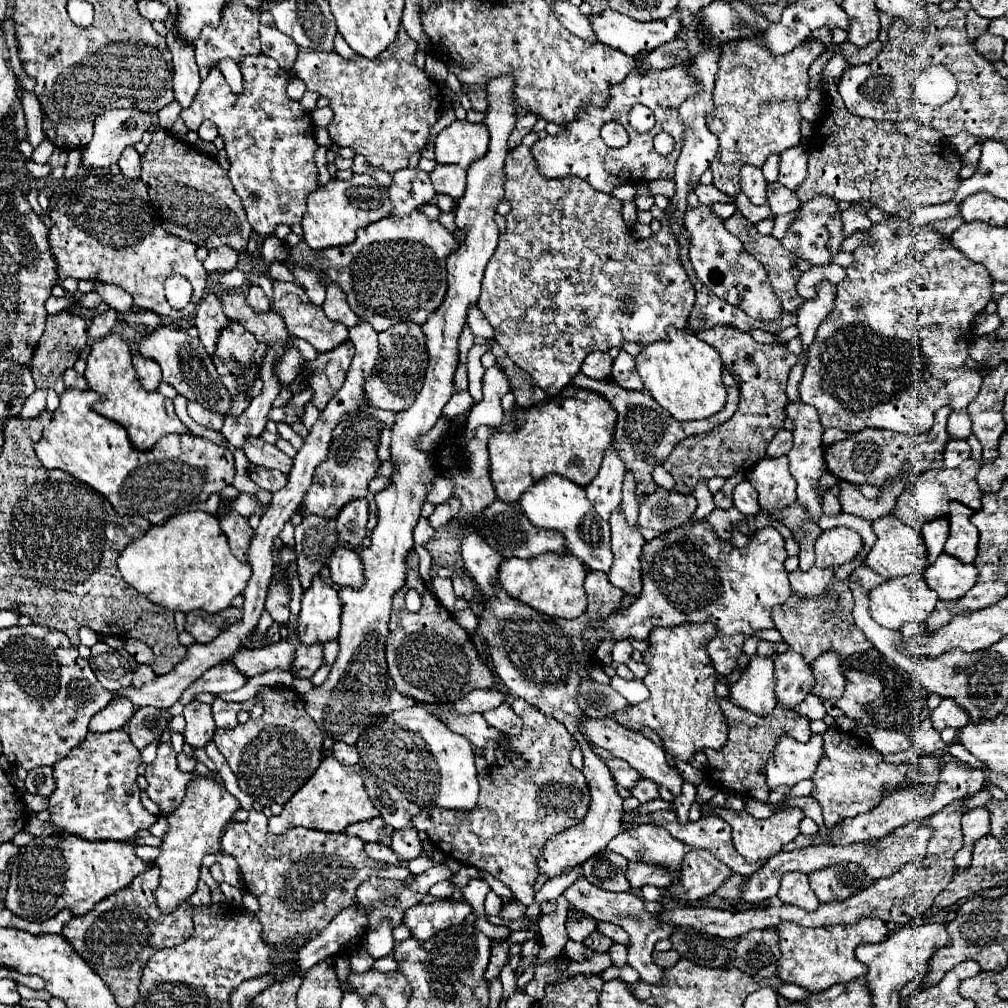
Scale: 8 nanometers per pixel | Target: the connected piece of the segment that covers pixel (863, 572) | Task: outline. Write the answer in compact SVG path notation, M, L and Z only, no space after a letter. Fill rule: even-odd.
M867 565L855 567L853 573L857 575L855 579L859 579L859 583L861 583L861 587L865 587L865 591L871 591L875 585L879 585L879 583L885 581L881 575L877 575L875 571L871 571L871 567L867 567Z

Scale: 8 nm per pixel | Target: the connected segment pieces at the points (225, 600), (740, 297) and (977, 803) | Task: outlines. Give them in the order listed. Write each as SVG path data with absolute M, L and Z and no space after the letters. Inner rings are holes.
M189 511L171 517L163 525L153 525L143 537L135 539L125 547L125 551L117 559L119 571L123 579L135 587L141 595L151 599L153 603L161 605L167 611L205 611L205 613L219 613L231 607L231 601L247 587L251 577L251 567L241 563L235 555L231 555L229 541L219 527L219 521L213 519L211 513L203 511Z
M699 205L695 209L687 209L685 227L691 233L691 263L697 279L705 287L709 287L717 297L725 299L727 303L743 309L751 319L777 321L781 317L783 307L779 297L771 289L765 267L745 251L743 243L735 235L727 233L727 229L723 227L723 219L717 217L711 207Z
M981 789L979 793L975 793L975 795L971 795L969 797L969 801L963 801L965 803L965 807L969 809L969 807L983 807L987 801L991 799L991 795L989 795L989 791L985 791L985 789Z

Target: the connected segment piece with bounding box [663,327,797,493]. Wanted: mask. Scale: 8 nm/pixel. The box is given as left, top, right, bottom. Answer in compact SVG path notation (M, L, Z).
M713 327L697 333L699 339L715 347L721 355L723 367L737 379L739 407L733 417L705 435L693 435L679 441L663 467L675 477L675 487L681 493L693 493L699 479L711 479L715 475L731 477L737 471L749 471L759 459L765 457L769 441L779 429L783 429L787 407L787 377L797 363L797 355L787 345L761 345L749 333L733 327Z

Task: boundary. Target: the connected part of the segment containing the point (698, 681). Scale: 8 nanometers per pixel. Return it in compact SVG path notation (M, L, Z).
M685 623L679 627L657 627L651 631L649 637L649 649L643 653L643 663L649 669L649 675L643 677L643 683L649 689L649 699L629 707L627 711L617 711L615 721L631 731L651 729L655 731L665 747L667 759L671 767L675 767L677 761L691 761L697 751L705 749L721 749L727 741L727 723L719 707L719 699L715 695L715 683L717 683L717 671L711 665L711 659L707 655L707 643L715 637L715 625L711 623Z

